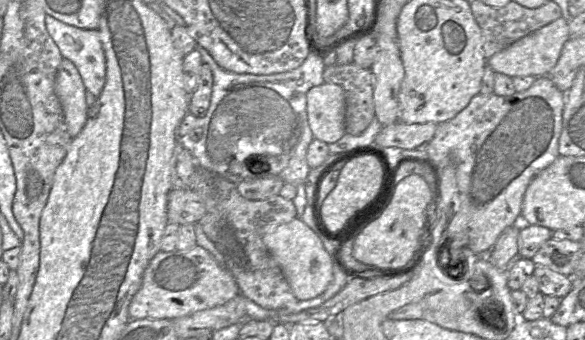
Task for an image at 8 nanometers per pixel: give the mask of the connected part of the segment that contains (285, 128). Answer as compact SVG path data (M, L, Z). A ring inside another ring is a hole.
M310 44L309 55L298 68L284 73L255 75L227 71L221 68L204 48L197 45L195 50L200 53L203 63L210 67L213 76L210 104L203 118L203 133L191 150L197 165L218 174L230 174L230 165L240 162L247 163L247 161L251 161L251 157L275 154L281 158L277 168L270 167L268 162L263 159L257 159L248 163L249 169L264 167L264 171L269 170L270 174L276 174L282 170L278 176L285 183L296 187L299 184L304 184L311 170L307 163L307 151L310 143L314 140L308 122L307 93L313 87L324 83L323 71L326 67L324 52Z

